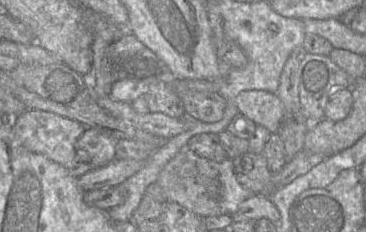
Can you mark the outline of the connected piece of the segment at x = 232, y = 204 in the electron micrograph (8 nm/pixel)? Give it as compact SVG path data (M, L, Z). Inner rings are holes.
M226 158L220 162L220 209L222 214L233 214L240 204L252 195L236 179L232 159Z

